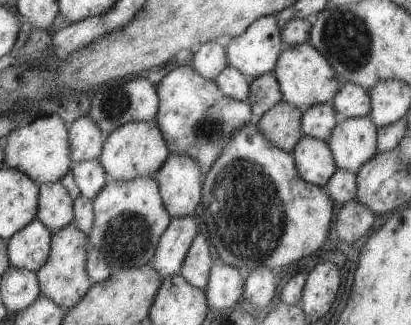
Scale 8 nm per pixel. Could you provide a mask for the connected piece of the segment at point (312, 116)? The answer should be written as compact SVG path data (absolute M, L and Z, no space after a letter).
M331 102L316 104L304 109L301 119L302 131L306 136L326 142L340 119Z

